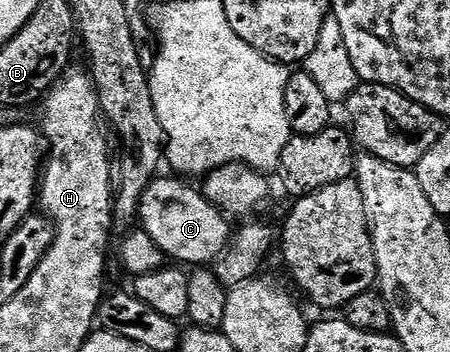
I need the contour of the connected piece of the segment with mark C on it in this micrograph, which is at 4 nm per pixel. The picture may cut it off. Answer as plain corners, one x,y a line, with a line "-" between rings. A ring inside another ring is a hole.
173,175
168,176
158,176
142,195
139,210
140,228
147,235
151,235
151,239
155,241
155,247
159,247
165,253
166,258
173,260
174,257
177,260
174,262
185,267
212,266
213,262
225,252
231,240
231,228
229,229
228,223
225,222
226,214
209,202
200,188
192,189
188,185
190,184
188,180
178,179

